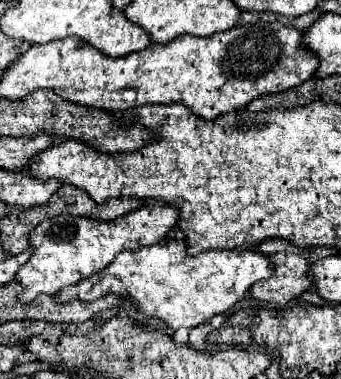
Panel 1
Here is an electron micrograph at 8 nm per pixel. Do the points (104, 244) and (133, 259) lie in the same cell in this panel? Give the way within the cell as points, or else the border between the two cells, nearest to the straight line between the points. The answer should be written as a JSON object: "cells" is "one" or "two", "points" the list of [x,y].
{"cells":"two","points":[[70,287],[91,278],[96,272],[104,270],[108,264],[114,261],[118,254],[126,250],[137,250],[144,246],[151,246],[166,238]]}

